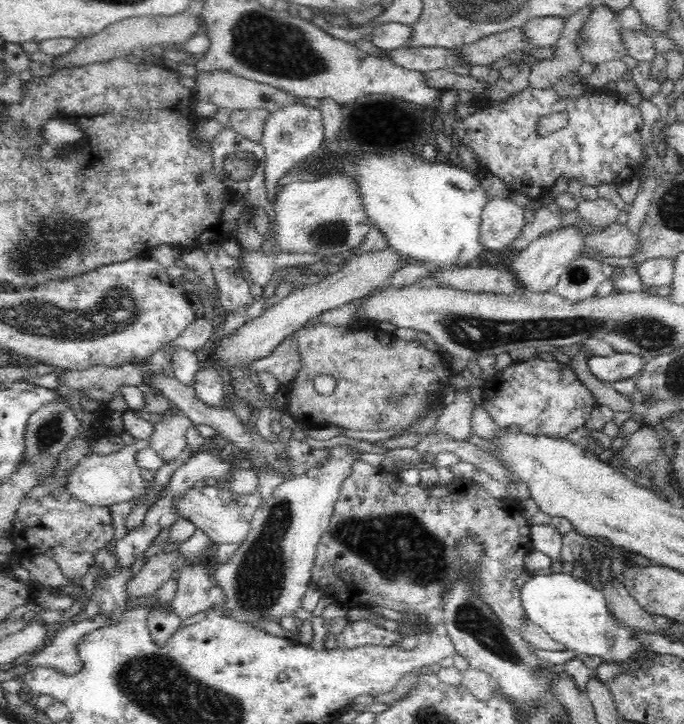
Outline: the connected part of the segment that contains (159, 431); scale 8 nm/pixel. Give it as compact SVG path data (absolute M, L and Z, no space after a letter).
M184 414L166 415L158 423L153 424L149 436L149 447L162 458L165 463L174 460L187 446L186 434L193 422Z

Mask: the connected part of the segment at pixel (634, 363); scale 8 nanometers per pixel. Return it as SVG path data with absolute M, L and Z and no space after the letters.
M615 351L612 356L589 357L587 363L594 376L612 385L624 378L636 379L645 362L640 355Z

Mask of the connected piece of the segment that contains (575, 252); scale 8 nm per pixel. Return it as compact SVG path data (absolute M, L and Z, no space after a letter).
M572 224L550 231L534 240L525 250L514 253L508 270L515 274L519 286L521 286L521 292L528 294L528 292L544 293L554 290L564 268L580 258L581 251L584 250L585 236L580 234L580 230L575 227L575 224Z

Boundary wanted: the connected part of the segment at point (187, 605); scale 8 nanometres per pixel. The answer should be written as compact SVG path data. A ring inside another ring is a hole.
M194 563L180 573L178 591L169 609L182 620L215 607L222 608L227 602L225 593L214 584L206 568L205 563Z

